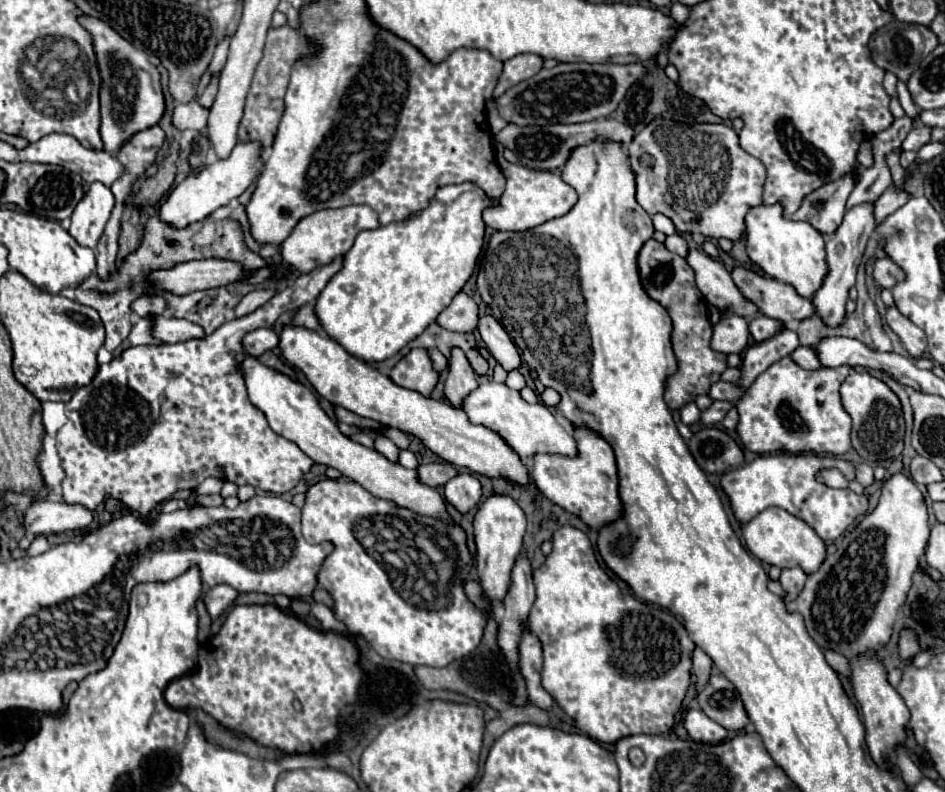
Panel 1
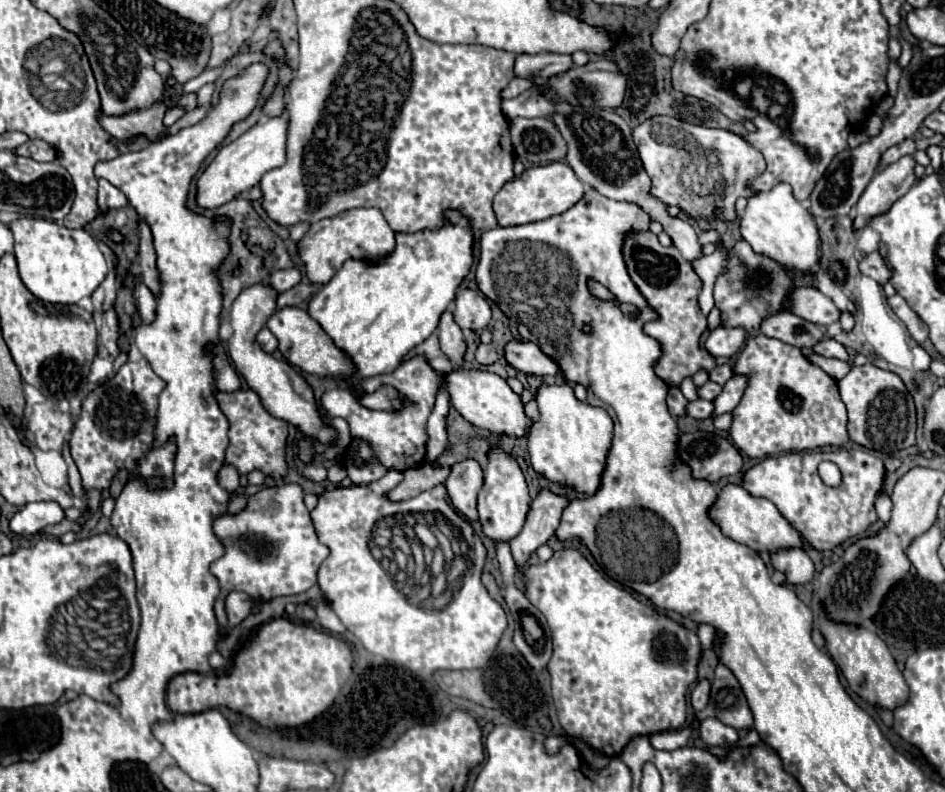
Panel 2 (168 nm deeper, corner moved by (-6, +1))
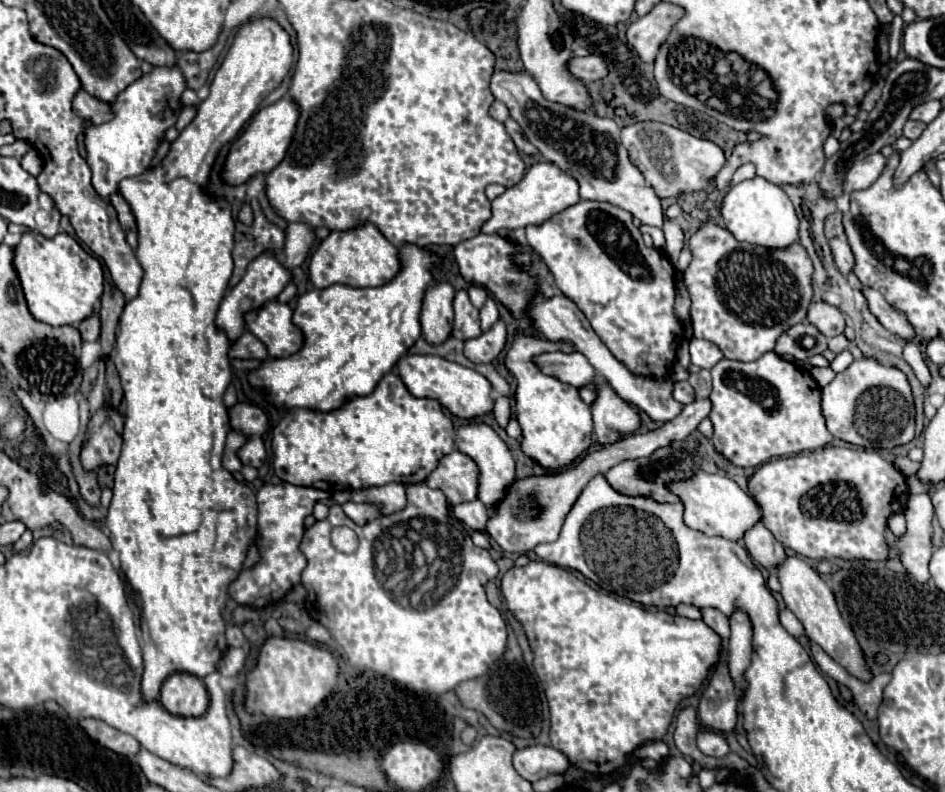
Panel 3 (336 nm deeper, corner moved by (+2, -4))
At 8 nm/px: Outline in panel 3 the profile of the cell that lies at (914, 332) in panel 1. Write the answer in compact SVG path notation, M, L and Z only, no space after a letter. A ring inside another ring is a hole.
M864 288L862 292L864 292L866 300L868 300L868 306L870 306L872 314L880 320L880 324L882 324L886 330L890 330L892 334L900 336L900 338L906 340L906 342L914 340L916 332L914 332L914 328L912 328L912 324L908 322L908 318L906 318L904 312L900 312L900 310L896 310L892 304L888 304L888 302L884 300L884 296L882 296L878 290L874 290L874 288Z

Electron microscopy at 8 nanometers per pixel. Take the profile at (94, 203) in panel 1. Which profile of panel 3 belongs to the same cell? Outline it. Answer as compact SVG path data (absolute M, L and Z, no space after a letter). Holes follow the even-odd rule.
M156 66L150 74L144 74L140 80L120 92L116 102L110 104L114 112L112 122L100 126L86 122L86 160L92 168L92 186L98 196L110 198L112 194L116 194L120 180L142 174L150 166L154 150L164 138L164 132L176 124L178 112L182 108L180 94L184 92L184 88L186 82L180 68Z

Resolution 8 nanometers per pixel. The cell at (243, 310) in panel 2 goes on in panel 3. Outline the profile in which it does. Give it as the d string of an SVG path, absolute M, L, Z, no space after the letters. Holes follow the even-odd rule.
M262 254L260 258L256 258L256 260L248 266L244 278L242 278L242 280L230 290L230 294L222 300L220 310L218 310L218 316L216 316L216 326L218 326L218 330L222 330L222 332L230 338L230 342L236 342L236 340L244 334L244 330L246 330L246 322L244 322L246 312L250 312L250 310L254 310L254 308L260 308L262 304L266 304L266 302L270 302L270 300L276 300L278 294L282 292L282 288L284 288L288 282L290 282L290 272L288 272L286 268L282 268L282 264L280 264L280 260L278 260L276 256L272 256L272 254Z

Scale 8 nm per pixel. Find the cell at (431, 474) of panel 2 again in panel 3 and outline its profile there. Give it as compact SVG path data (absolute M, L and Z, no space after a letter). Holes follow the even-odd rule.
M350 500L342 508L344 508L346 516L352 518L356 524L366 524L366 522L376 520L376 518L382 516L380 508L376 504L372 504L372 502L360 502L360 504L356 504L356 502Z

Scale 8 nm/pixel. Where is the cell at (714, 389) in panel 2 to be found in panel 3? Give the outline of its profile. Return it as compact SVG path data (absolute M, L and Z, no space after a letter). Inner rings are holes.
M676 382L674 390L672 390L672 396L682 404L690 404L690 402L696 400L696 392L688 382Z

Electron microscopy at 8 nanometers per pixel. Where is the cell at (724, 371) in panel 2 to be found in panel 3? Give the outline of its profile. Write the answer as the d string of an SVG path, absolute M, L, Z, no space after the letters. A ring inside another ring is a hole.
M700 370L696 374L690 374L690 380L688 380L694 390L696 390L696 400L702 400L702 398L708 398L710 392L712 392L712 376L710 376L710 370Z

